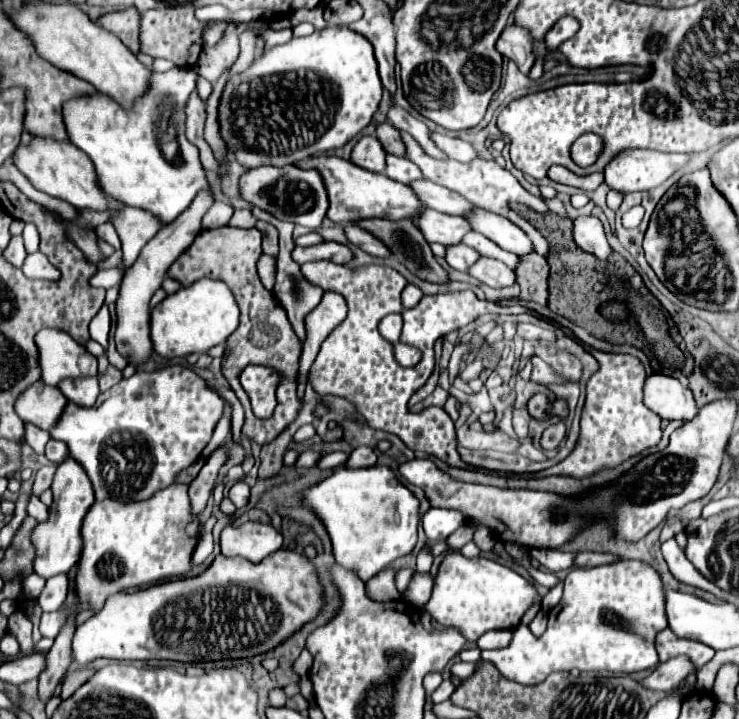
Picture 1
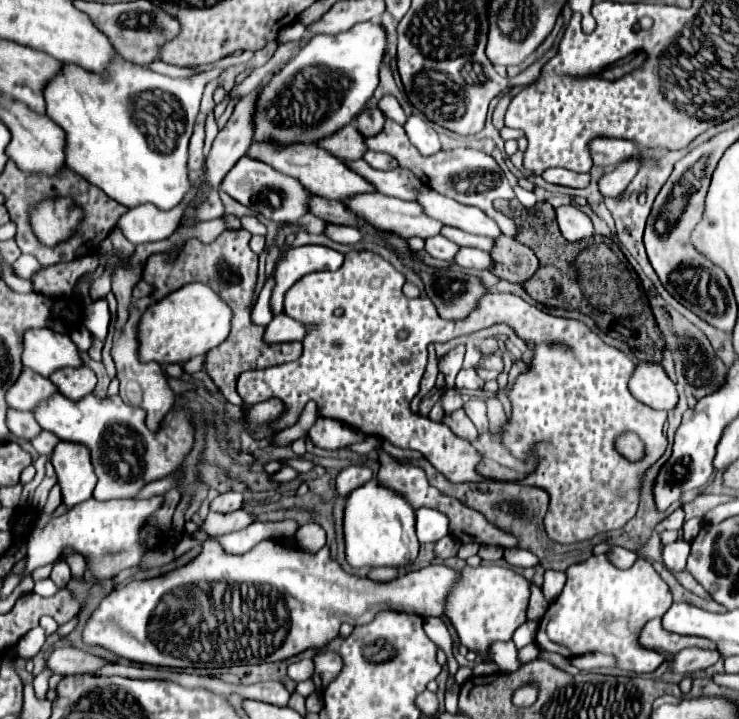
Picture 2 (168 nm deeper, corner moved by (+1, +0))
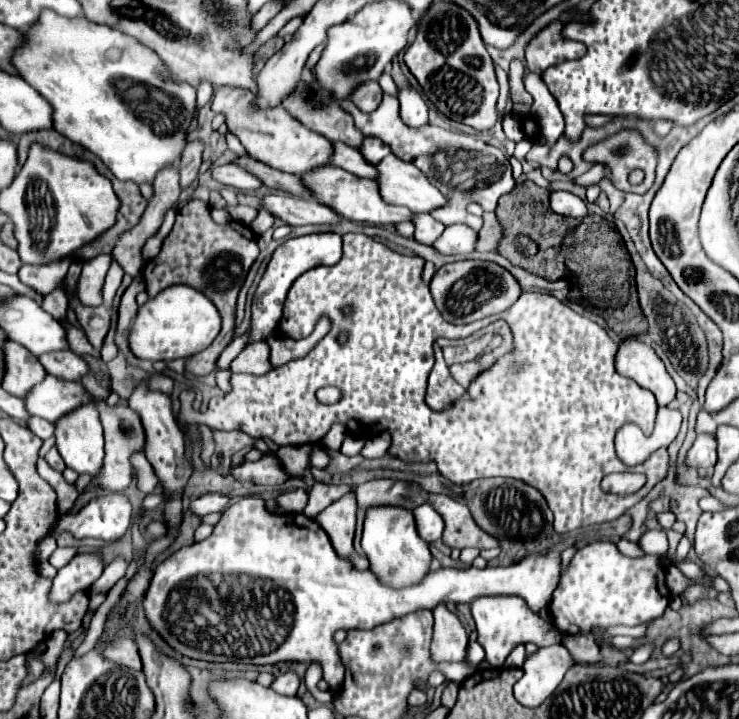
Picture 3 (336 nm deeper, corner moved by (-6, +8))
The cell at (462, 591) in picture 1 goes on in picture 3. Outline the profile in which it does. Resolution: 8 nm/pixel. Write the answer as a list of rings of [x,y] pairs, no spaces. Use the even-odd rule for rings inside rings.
[[[481,596],[471,602],[471,614],[477,626],[477,642],[485,648],[487,656],[485,662],[489,662],[495,668],[501,668],[505,664],[505,658],[511,654],[511,650],[517,644],[527,644],[533,642],[537,646],[551,646],[559,644],[561,636],[553,624],[543,620],[539,614],[529,610],[525,600],[519,596]]]

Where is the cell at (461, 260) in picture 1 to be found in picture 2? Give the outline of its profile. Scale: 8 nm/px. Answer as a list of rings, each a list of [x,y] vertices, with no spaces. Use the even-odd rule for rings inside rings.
[[[430,236],[430,238],[426,238],[424,250],[426,250],[430,256],[438,258],[438,260],[452,262],[454,254],[458,252],[458,246],[456,246],[454,242],[450,242],[448,238],[444,238],[444,236]]]

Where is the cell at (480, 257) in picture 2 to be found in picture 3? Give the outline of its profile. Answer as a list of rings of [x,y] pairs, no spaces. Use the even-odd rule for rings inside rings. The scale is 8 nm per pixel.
[[[447,226],[435,248],[441,254],[467,254],[473,252],[477,244],[477,232],[469,226]]]

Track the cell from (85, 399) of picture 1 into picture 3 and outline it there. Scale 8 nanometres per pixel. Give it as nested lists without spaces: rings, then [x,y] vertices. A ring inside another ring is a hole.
[[[49,352],[49,356],[39,356],[45,370],[59,378],[79,382],[89,374],[89,364],[75,352]]]

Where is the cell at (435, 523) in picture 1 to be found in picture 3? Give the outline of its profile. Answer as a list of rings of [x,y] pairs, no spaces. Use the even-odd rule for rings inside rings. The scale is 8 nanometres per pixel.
[[[421,504],[413,510],[413,516],[417,520],[417,532],[423,540],[427,542],[433,542],[433,540],[439,540],[443,536],[443,530],[445,530],[445,522],[441,518],[441,514],[429,504]]]

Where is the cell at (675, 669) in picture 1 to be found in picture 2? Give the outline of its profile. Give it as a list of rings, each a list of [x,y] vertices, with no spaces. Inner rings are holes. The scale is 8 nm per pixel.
[[[686,648],[682,652],[678,652],[674,656],[674,662],[670,664],[670,668],[678,674],[688,674],[688,672],[696,672],[696,670],[704,670],[712,664],[716,664],[720,660],[720,652],[710,652],[704,648]]]

